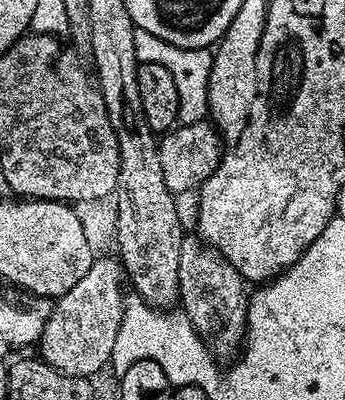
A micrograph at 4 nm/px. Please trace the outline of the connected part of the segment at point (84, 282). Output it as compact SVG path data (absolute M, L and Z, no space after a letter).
M92 258L89 273L85 273L69 293L54 300L51 316L37 344L43 362L66 375L95 377L103 366L106 368L111 362L113 344L117 342L117 331L123 320L123 283L125 287L125 272L118 258Z

